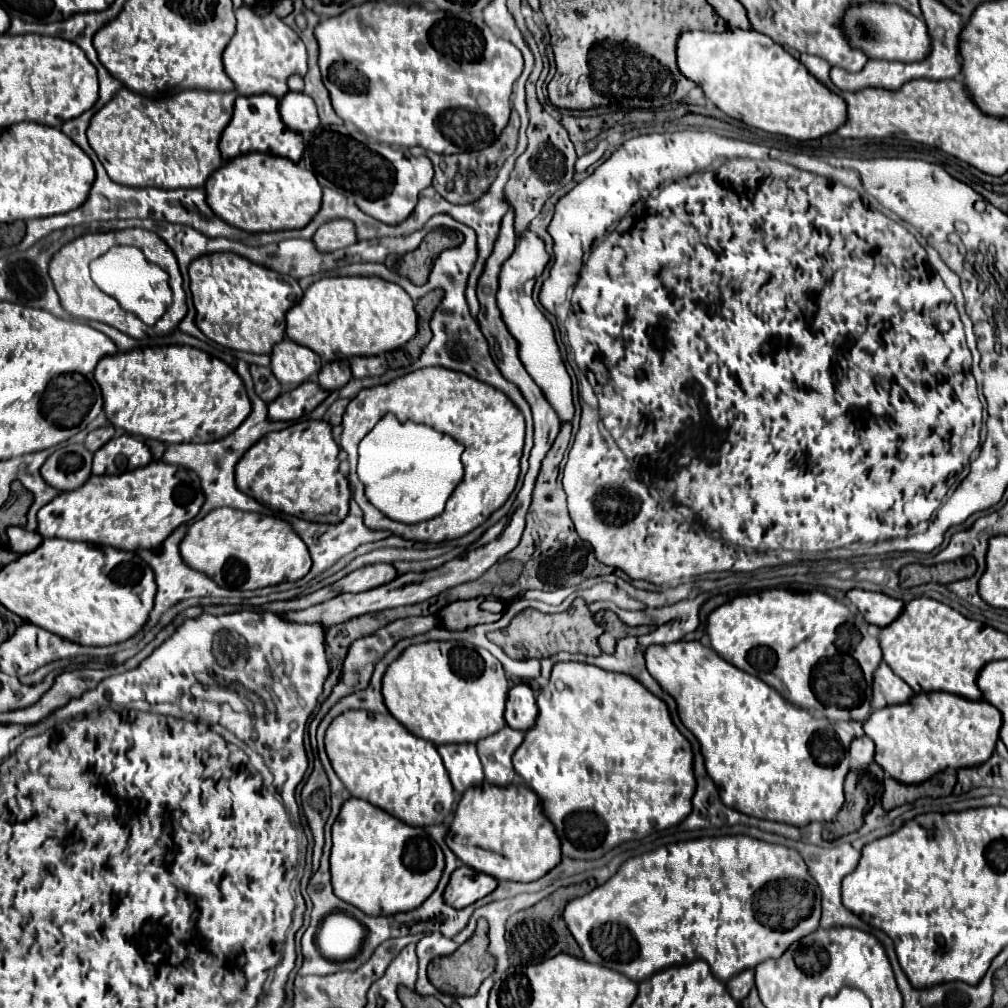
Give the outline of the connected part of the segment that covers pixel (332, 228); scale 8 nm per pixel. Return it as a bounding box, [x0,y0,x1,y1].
[311,219,357,253]

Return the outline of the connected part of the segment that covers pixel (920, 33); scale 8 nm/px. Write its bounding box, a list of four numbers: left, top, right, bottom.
[843,3,931,61]

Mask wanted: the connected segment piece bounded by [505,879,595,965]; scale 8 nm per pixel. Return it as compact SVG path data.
M587 879L579 885L561 887L553 895L549 895L547 899L539 901L537 905L511 915L507 921L507 933L505 933L509 961L513 965L533 965L533 963L541 963L545 959L551 959L559 953L569 953L573 957L581 957L583 953L563 921L563 909L571 899L577 899L577 897L589 893L591 889L595 889L595 879Z

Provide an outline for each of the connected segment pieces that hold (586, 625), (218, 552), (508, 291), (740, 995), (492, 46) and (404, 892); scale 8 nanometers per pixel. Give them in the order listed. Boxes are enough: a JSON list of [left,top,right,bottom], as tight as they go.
[[489,599,603,659],[179,509,311,589],[497,231,575,423],[727,969,753,1001],[315,1,523,155],[331,797,445,915]]

